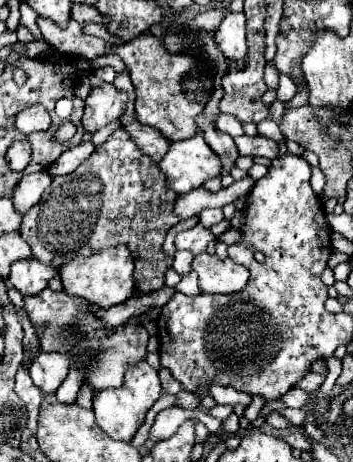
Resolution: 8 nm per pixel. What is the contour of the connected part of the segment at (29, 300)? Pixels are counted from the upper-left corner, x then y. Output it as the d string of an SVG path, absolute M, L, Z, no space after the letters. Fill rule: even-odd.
M50 287L44 289L36 297L24 297L24 309L36 329L36 335L40 339L40 347L46 353L64 353L72 357L72 363L84 373L84 385L92 385L94 393L102 389L116 389L124 383L124 373L128 365L134 365L142 359L146 359L146 343L148 343L148 331L144 325L140 325L138 317L132 317L126 321L126 327L120 325L116 329L108 329L104 321L100 321L92 311L90 303L72 297L64 291L52 291ZM62 333L70 333L74 339L64 337ZM110 349L110 365L108 369L94 369L94 363L100 359L102 353Z

